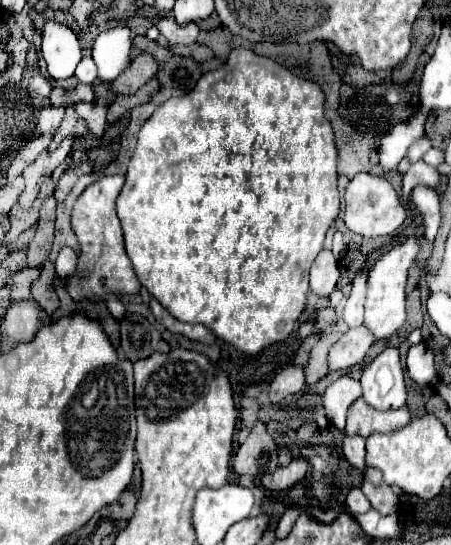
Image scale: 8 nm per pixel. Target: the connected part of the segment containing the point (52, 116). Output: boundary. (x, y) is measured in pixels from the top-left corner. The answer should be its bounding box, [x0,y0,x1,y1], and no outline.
[37,105,65,133]

